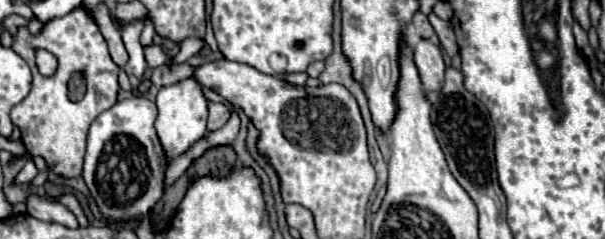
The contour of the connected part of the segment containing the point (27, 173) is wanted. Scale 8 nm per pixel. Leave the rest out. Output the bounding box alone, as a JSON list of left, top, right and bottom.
[16,158,38,184]

